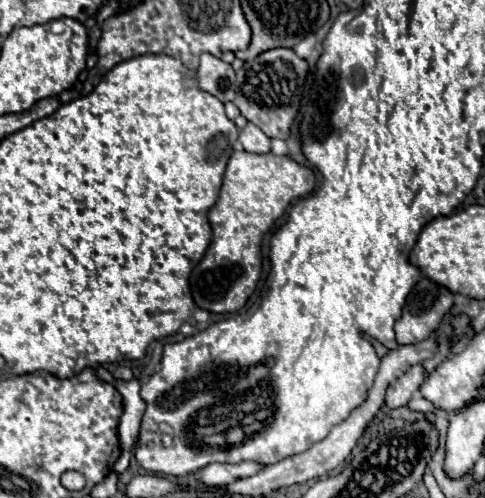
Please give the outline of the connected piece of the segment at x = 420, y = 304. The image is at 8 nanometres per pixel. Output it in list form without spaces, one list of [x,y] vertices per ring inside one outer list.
[[[422,277],[406,297],[402,315],[394,325],[398,345],[412,345],[428,339],[450,311],[452,297],[448,289]]]

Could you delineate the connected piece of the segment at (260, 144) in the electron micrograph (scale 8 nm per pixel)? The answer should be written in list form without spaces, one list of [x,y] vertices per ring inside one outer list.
[[[246,123],[246,127],[240,131],[238,141],[248,153],[268,153],[270,151],[270,139],[254,123]]]

